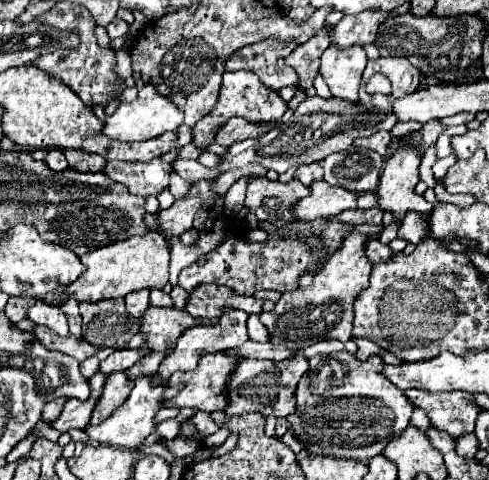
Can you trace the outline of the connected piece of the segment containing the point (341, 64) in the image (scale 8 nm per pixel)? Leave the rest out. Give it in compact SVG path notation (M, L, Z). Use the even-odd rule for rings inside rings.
M332 45L322 53L320 75L324 77L334 97L356 101L366 63L368 57L362 47L348 47L342 51Z

